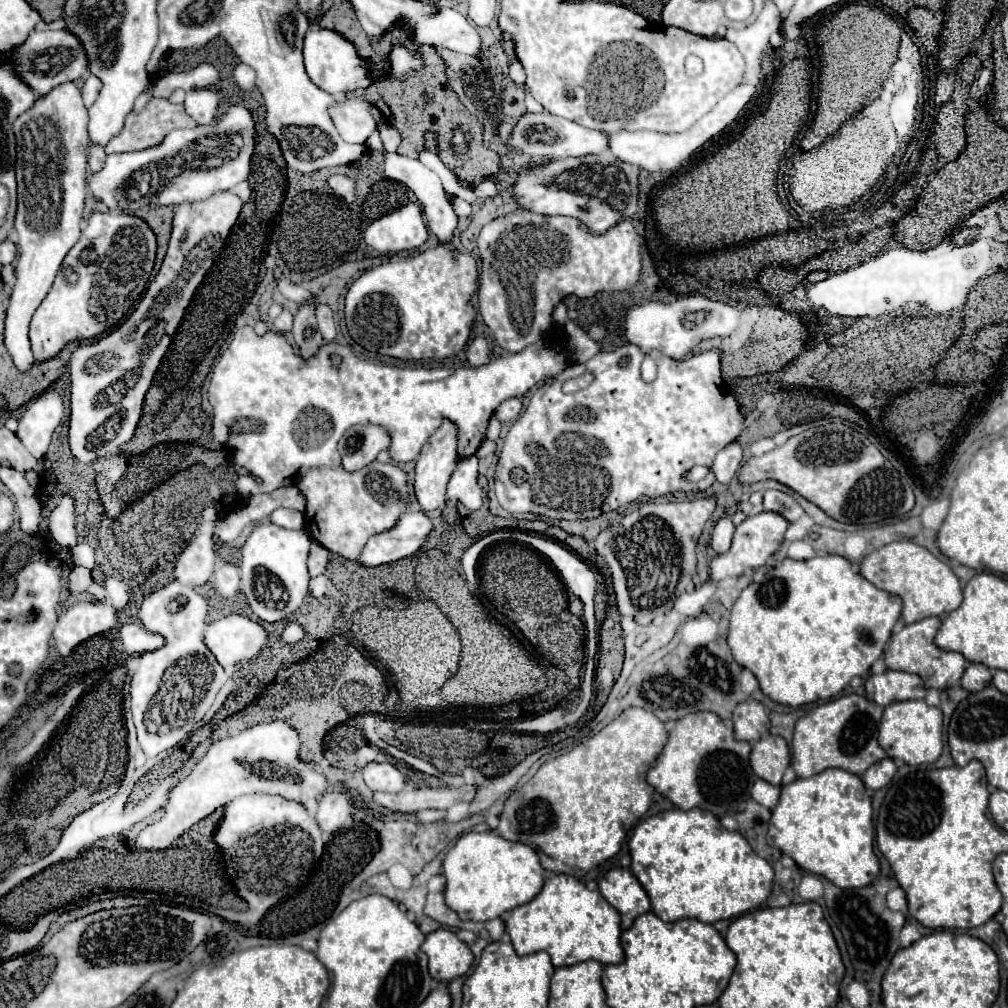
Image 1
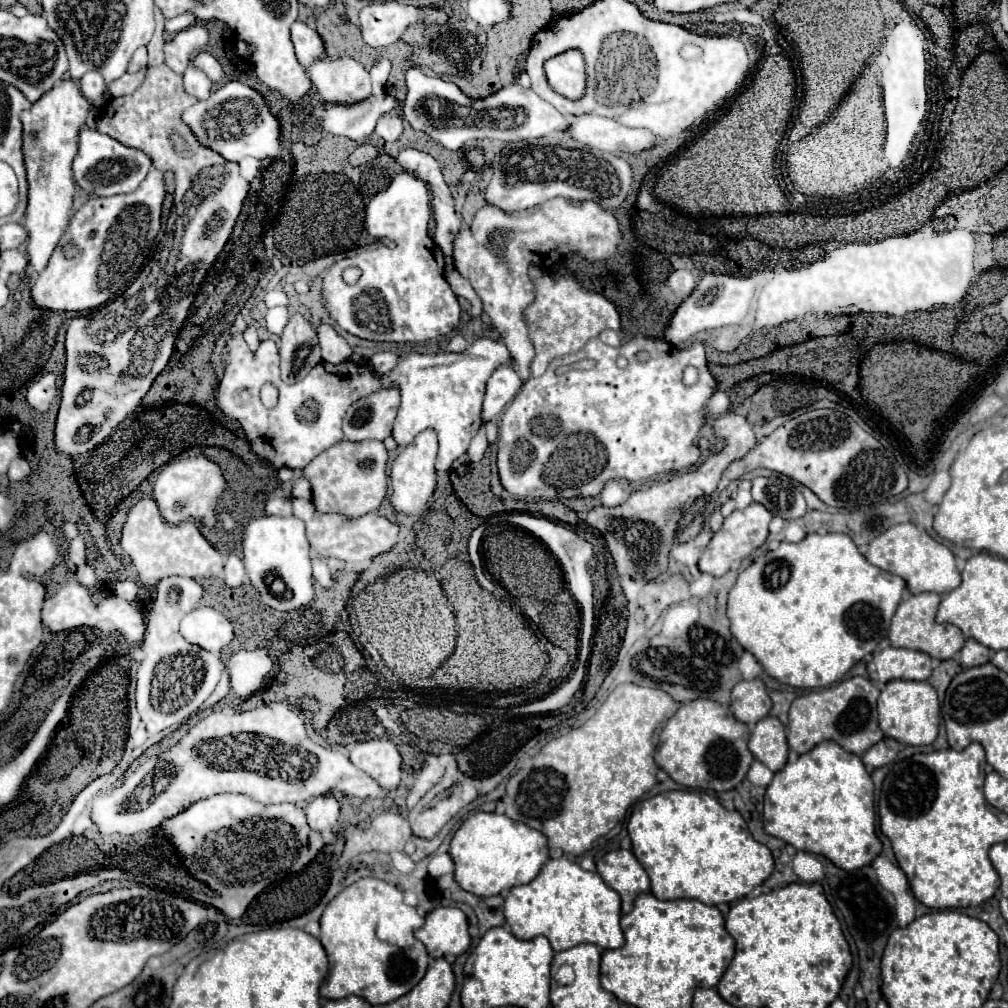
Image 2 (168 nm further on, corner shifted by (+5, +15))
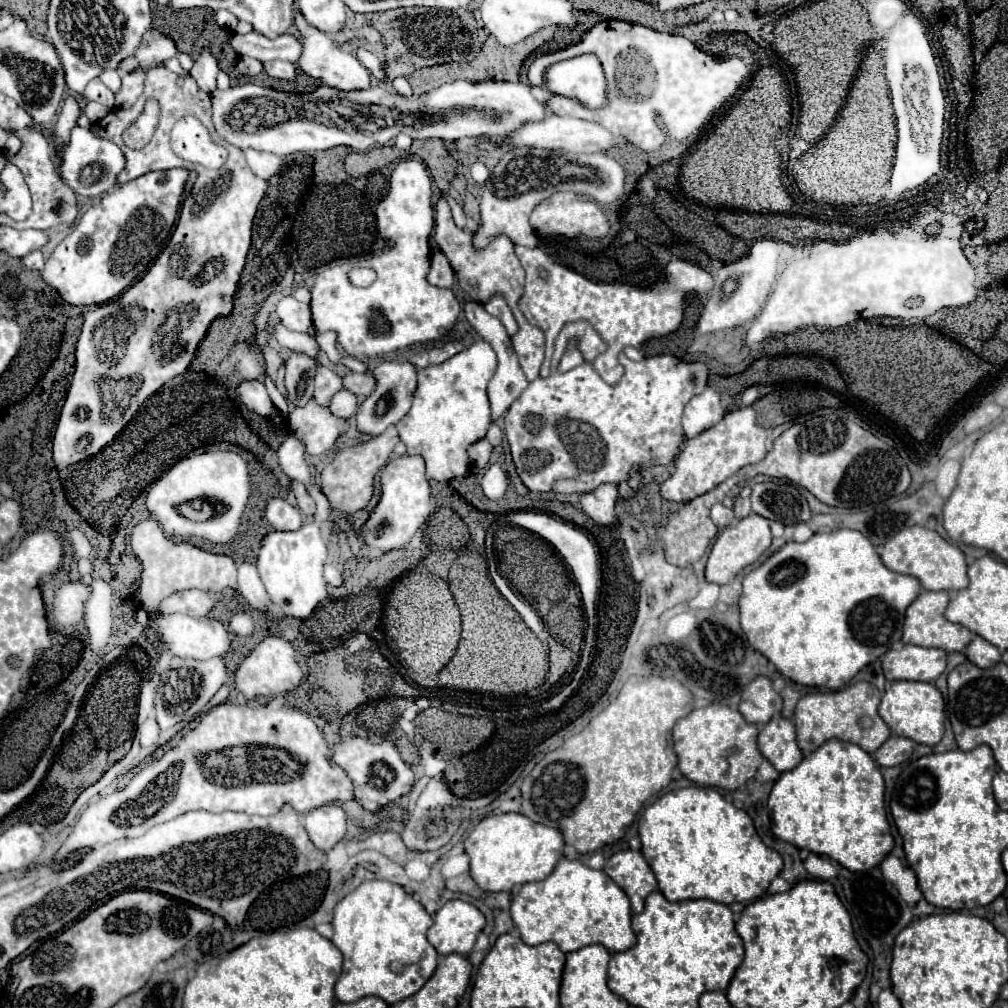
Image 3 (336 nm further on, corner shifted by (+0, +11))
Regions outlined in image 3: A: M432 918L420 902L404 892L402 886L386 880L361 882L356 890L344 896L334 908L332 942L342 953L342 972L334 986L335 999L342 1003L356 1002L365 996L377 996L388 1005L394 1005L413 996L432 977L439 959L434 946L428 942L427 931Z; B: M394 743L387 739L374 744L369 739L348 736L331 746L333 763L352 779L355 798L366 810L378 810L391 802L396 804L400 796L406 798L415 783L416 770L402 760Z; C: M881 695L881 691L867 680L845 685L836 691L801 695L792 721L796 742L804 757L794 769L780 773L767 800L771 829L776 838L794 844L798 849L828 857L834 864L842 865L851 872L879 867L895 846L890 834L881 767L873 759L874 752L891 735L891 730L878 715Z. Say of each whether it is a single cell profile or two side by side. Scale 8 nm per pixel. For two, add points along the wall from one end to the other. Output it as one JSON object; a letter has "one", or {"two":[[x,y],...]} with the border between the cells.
{"A":"one","B":"one","C":{"two":[[872,755],[855,743],[833,737],[824,741],[804,756]]}}

